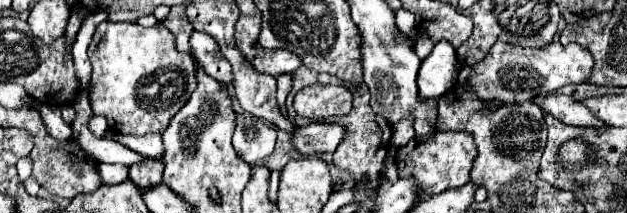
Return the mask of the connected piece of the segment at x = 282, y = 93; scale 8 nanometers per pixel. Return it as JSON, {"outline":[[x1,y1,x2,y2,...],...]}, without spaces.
{"outline":[[286,73,286,75,278,77,278,95,276,97,278,97,278,105,280,105,282,113,286,113,284,101,286,101,288,93,290,93,290,85,292,85,292,73]]}

